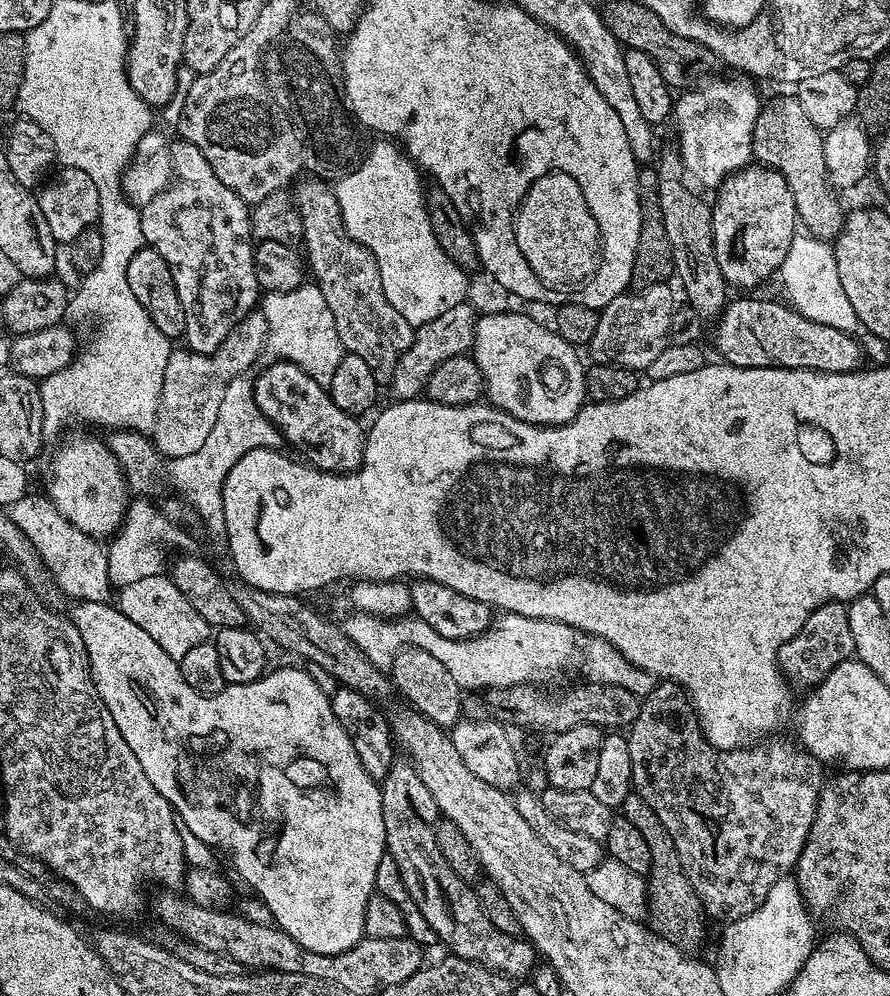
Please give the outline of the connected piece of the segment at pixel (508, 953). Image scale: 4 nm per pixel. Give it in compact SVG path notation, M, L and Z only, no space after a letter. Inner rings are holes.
M393 759L386 778L380 784L380 793L382 822L386 826L384 846L387 855L394 857L398 862L402 882L406 882L410 898L414 898L426 922L430 922L436 940L444 943L451 955L481 964L492 972L501 972L509 978L531 977L532 969L538 963L536 949L527 939L502 934L502 930L498 930L498 926L494 926L494 922L486 918L476 897L475 887L469 881L458 878L458 874L450 870L442 850L438 850L436 830L432 821L436 808L434 794L426 790L426 782L418 778L418 770L411 760Z

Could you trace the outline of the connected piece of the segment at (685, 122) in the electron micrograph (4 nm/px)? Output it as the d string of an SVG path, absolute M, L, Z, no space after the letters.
M711 80L679 93L674 104L674 121L680 135L678 151L685 177L693 185L716 190L732 173L747 167L752 160L754 122L762 100L756 97L750 85L740 80Z

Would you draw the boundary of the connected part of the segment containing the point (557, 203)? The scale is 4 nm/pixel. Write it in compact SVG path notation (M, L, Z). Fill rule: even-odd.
M557 170L536 179L521 197L513 219L515 242L531 270L549 286L581 283L591 276L600 259L600 231L574 178Z

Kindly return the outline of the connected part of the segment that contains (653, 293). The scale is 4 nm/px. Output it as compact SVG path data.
M668 284L632 290L614 298L606 307L599 309L598 330L586 345L592 351L591 359L598 364L617 364L633 370L645 370L669 345L671 314L678 300L672 297Z

